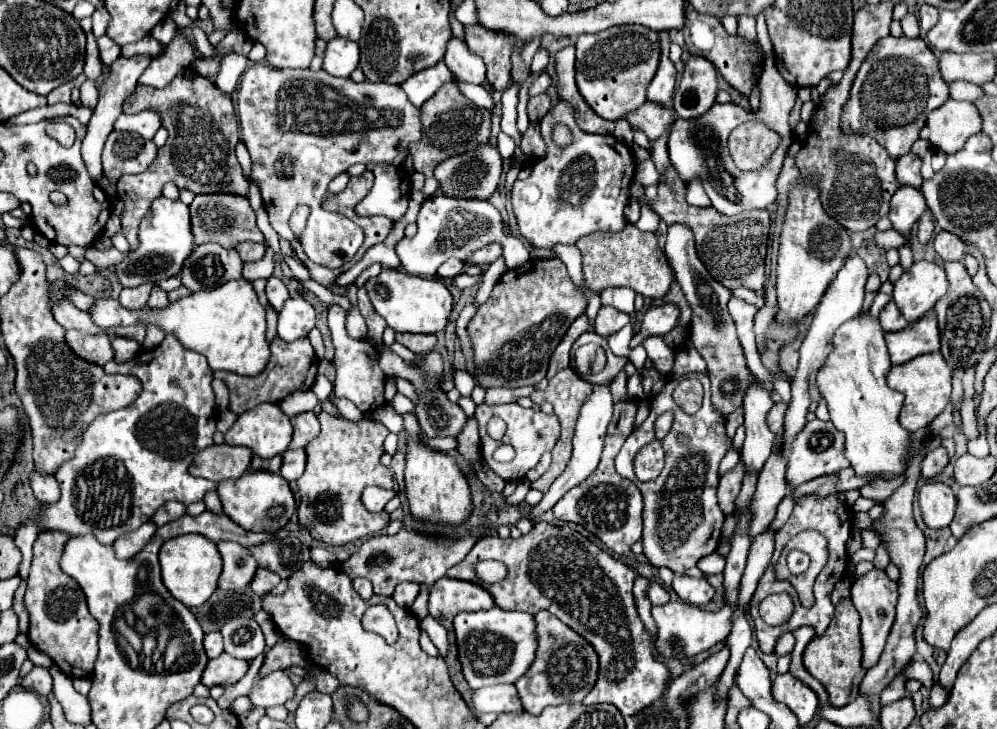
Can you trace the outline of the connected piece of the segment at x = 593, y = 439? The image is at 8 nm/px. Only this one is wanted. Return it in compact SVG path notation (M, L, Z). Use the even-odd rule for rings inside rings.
M601 384L601 386L593 386L593 392L589 394L589 398L585 400L585 404L581 406L579 410L579 418L577 418L577 426L575 426L575 436L573 436L573 456L565 468L565 472L553 482L553 486L549 488L549 492L543 496L543 500L539 504L535 504L531 508L531 512L527 516L523 516L515 526L521 530L521 534L527 534L535 520L551 510L555 506L555 502L559 498L563 498L563 494L567 494L573 486L581 484L585 478L589 478L589 474L593 474L593 470L597 468L597 462L601 458L601 452L603 452L603 438L605 438L605 430L607 430L607 424L611 420L611 414L613 414L613 398L611 398L611 390L609 390L609 384Z

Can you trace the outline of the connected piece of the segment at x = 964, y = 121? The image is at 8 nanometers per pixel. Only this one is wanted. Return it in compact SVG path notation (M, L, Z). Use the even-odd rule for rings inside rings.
M949 98L929 114L927 126L931 132L929 142L945 154L953 154L965 146L969 136L981 132L981 116L973 102Z

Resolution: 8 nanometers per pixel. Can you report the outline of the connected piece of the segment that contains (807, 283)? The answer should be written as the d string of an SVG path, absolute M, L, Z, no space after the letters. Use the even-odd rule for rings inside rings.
M797 186L789 194L789 206L785 216L781 246L777 258L777 320L785 324L797 324L809 314L825 294L829 282L837 270L845 264L845 258L853 252L851 238L841 224L833 222L821 208L819 192L811 186Z

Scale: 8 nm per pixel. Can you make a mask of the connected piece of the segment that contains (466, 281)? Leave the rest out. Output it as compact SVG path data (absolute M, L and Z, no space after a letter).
M459 274L459 276L455 276L455 278L451 278L451 280L447 280L447 278L441 278L441 282L445 284L445 286L457 286L459 290L465 290L465 288L471 288L475 282L479 282L479 276L469 276L469 274Z

